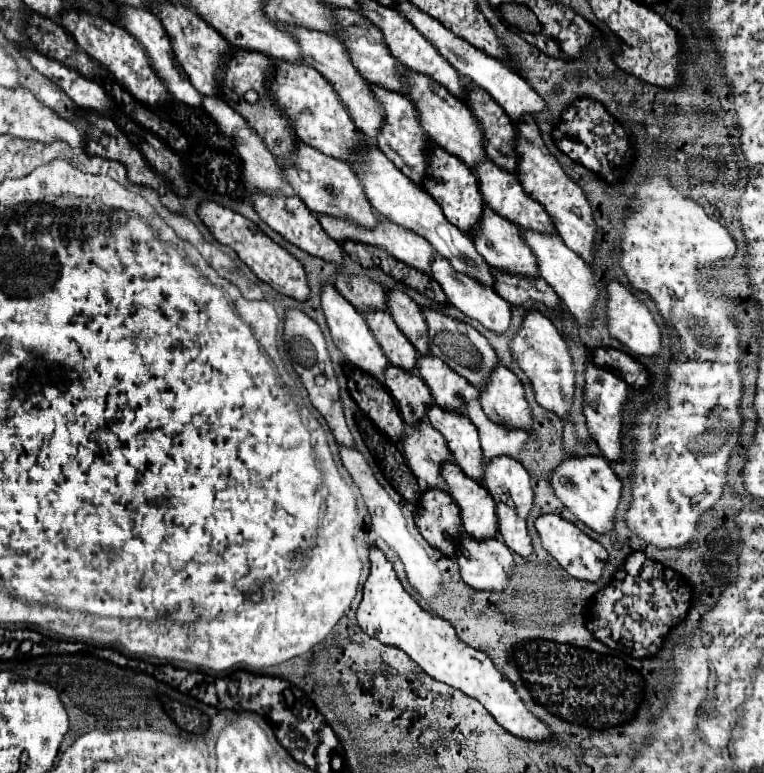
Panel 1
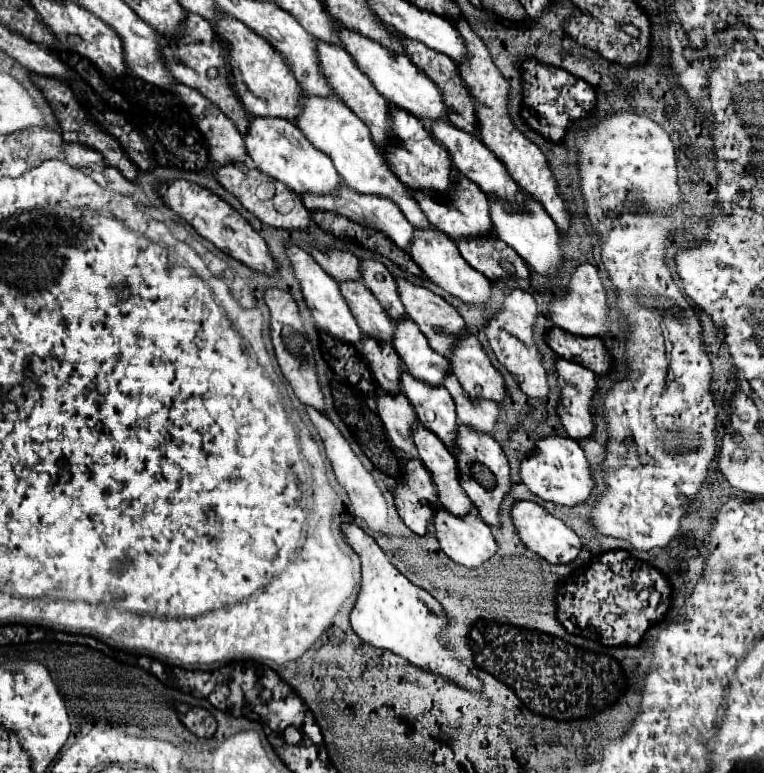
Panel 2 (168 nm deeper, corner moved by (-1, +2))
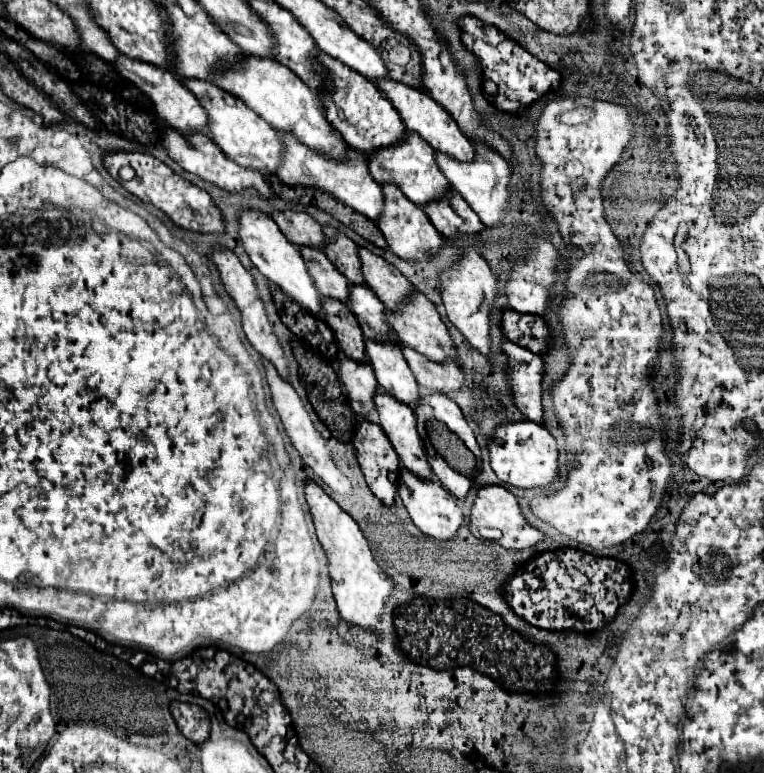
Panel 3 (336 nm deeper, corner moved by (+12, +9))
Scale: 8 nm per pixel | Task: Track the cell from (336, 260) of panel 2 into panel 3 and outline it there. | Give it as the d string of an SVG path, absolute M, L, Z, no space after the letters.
M273 211L271 217L291 243L299 247L311 245L311 247L321 249L323 245L321 225L311 215L303 211Z

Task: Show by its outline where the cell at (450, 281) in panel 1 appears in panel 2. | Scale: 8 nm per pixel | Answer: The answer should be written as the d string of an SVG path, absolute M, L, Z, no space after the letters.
M414 230L414 244L410 246L412 260L422 268L422 272L440 288L444 288L448 294L460 298L466 304L484 304L490 298L492 284L490 280L476 272L458 252L458 246L454 240L444 236L442 232L422 232Z

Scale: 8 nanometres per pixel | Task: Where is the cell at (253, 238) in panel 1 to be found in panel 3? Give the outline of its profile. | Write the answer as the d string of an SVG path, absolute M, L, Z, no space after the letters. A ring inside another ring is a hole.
M107 153L103 157L103 165L109 171L109 175L113 179L117 179L129 193L137 195L141 201L155 205L157 209L161 209L175 225L185 227L185 229L193 229L199 233L223 233L225 231L225 223L221 221L221 213L217 213L217 207L213 205L213 199L203 191L197 189L193 183L185 181L183 177L179 177L177 173L173 173L163 161L155 159L153 155L145 155L145 153ZM123 165L129 165L135 169L135 177L131 181L123 181L119 177L119 169Z

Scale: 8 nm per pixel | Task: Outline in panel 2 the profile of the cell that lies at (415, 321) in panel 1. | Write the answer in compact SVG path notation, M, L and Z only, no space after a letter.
M364 260L362 262L362 278L366 288L370 288L370 292L378 298L378 302L382 304L382 308L386 310L386 314L394 320L406 320L408 314L404 310L404 304L398 296L398 286L394 276L388 272L388 268L380 262L374 260Z

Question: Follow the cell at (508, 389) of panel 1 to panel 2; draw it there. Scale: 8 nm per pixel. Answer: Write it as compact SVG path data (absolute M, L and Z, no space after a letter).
M474 334L462 338L462 344L454 350L454 360L450 360L450 364L454 376L460 380L470 398L486 398L498 404L506 400L508 388L504 376L494 368Z

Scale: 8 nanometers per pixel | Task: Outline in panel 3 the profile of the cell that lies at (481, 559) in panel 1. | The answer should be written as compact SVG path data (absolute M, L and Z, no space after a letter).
M399 467L399 481L397 481L397 495L401 497L405 509L413 523L429 537L435 539L451 539L461 525L461 509L455 509L455 501L447 489L443 489L437 481L413 477L409 469Z

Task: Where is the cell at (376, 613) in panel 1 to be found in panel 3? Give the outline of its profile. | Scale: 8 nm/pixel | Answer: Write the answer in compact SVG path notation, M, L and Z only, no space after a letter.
M315 481L305 483L305 499L313 517L315 535L329 559L329 577L339 615L349 623L375 627L389 593L393 593L393 581L389 581L389 577L375 563L359 525Z

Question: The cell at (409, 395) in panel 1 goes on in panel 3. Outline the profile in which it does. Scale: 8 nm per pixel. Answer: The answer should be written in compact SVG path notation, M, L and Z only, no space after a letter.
M329 297L321 299L321 307L327 317L327 325L331 327L335 341L339 343L339 349L347 357L363 361L365 359L363 333L357 319L353 319L353 313L349 311L349 307L343 301L335 301L335 299L329 301Z

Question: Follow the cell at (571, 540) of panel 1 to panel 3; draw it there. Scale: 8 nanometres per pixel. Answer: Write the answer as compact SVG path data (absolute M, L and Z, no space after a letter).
M485 485L477 491L477 497L471 507L471 519L469 519L469 531L477 539L487 539L487 541L497 541L505 549L525 549L533 547L539 541L543 541L543 535L527 525L525 517L521 515L521 509L517 505L515 495L511 495L505 487L501 485Z

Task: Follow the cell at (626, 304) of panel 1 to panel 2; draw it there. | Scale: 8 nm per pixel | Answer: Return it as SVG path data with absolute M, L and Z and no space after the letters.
M582 262L576 272L572 274L570 286L568 286L568 294L560 300L554 300L552 310L550 310L550 318L556 326L560 326L562 330L570 332L570 334L578 334L578 336L602 336L608 332L610 328L610 306L608 306L608 294L602 288L600 282L600 274L598 268Z

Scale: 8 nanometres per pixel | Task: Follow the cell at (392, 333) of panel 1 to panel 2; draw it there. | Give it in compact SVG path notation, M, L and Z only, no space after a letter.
M340 284L340 292L366 336L388 344L394 340L394 322L364 284Z

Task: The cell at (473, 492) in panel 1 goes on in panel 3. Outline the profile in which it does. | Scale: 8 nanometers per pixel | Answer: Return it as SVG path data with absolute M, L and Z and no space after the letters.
M381 391L373 395L373 403L379 413L379 425L385 431L403 467L423 479L429 479L431 471L425 457L423 441L415 429L413 409L401 401L395 401L393 395Z

